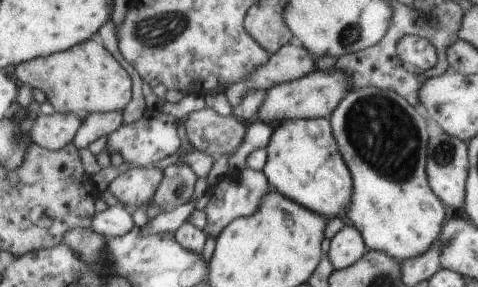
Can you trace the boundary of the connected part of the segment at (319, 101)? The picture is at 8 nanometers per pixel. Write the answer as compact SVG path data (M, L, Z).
M335 66L332 70L317 70L307 77L298 78L266 91L266 98L258 108L258 120L278 124L283 121L308 118L329 118L332 110L338 108L338 100L344 100L355 88L352 76L346 70Z

